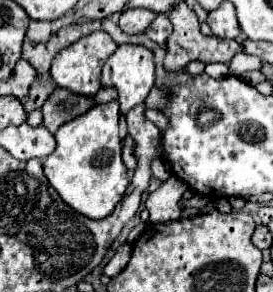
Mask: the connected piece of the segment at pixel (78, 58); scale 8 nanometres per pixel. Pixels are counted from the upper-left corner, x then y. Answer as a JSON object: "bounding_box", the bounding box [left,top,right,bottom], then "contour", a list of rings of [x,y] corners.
{"bounding_box":[51,32,117,96],"contour":[[[93,32],[55,56],[51,64],[51,78],[59,88],[65,88],[83,96],[95,96],[101,90],[101,68],[115,50],[117,50],[117,44],[107,32]]]}

